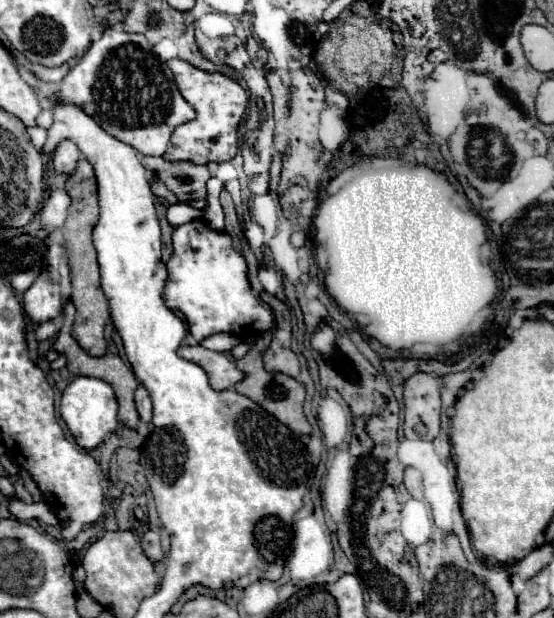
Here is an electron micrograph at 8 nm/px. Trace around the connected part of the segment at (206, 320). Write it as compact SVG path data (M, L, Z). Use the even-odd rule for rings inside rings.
M202 219L184 223L172 235L174 253L168 265L168 287L164 295L168 307L186 315L194 339L202 341L214 333L238 333L244 327L254 331L274 328L272 310L256 296L246 279L246 261L232 247L228 233L212 231Z

